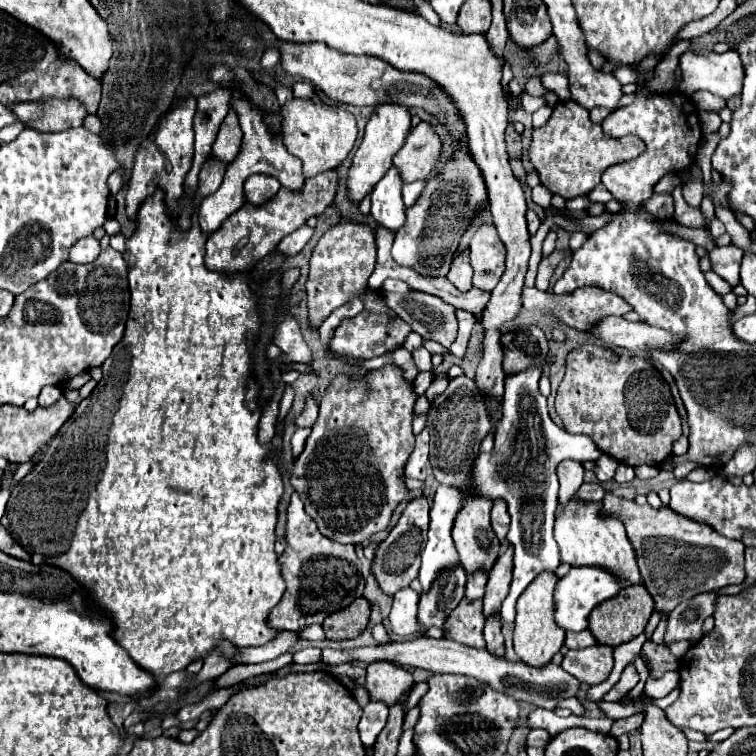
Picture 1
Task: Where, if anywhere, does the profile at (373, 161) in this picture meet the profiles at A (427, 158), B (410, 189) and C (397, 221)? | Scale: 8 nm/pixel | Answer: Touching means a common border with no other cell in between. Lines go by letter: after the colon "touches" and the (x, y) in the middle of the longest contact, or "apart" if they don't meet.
A: touches (400, 148)
B: apart
C: touches (380, 178)

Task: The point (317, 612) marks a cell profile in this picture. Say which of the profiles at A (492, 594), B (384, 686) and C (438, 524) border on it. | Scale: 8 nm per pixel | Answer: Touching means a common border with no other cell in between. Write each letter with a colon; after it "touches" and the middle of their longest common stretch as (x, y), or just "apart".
A: apart
B: apart
C: apart

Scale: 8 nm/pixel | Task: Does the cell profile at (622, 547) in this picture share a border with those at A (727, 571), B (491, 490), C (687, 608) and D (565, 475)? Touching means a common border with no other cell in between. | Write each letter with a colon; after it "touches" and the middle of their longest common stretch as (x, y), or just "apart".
A: touches (627, 537)
B: touches (553, 533)
C: apart
D: touches (568, 500)

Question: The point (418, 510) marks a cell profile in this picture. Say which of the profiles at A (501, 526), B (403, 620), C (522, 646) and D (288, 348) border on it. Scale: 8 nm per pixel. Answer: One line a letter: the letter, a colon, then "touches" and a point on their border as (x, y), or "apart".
A: apart
B: touches (400, 588)
C: apart
D: apart

